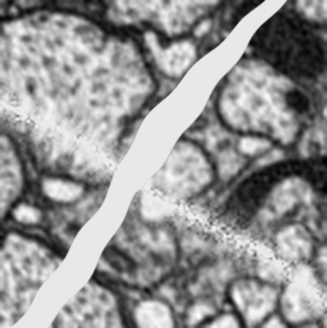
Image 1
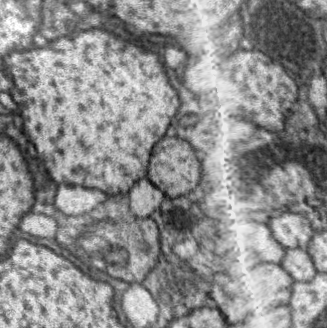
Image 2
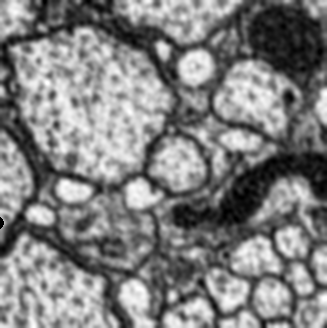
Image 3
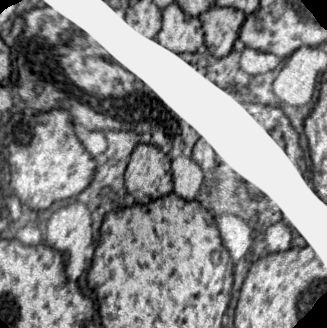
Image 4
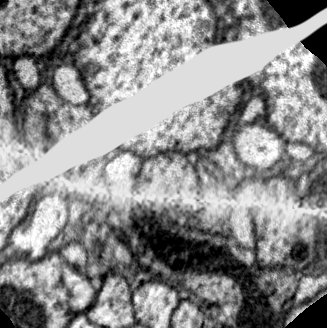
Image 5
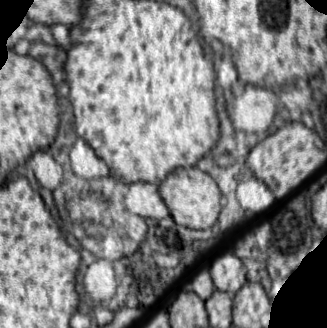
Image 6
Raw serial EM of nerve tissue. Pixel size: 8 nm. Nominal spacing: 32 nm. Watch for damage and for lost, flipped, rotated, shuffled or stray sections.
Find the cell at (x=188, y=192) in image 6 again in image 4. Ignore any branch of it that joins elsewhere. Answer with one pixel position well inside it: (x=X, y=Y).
(x=149, y=172)

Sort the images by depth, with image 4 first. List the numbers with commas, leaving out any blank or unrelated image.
4, 1, 5, 3, 2, 6

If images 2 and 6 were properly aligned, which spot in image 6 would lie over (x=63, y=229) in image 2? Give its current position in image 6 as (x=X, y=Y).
(x=63, y=186)

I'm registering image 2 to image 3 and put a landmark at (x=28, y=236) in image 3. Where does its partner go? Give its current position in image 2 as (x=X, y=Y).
(x=26, y=245)

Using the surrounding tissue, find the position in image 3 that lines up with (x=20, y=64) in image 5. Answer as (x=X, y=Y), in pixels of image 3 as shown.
(x=28, y=215)

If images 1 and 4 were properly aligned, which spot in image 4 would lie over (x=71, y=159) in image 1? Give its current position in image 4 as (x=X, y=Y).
(x=208, y=253)

